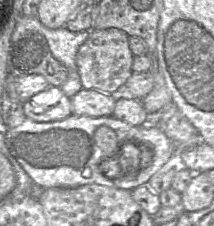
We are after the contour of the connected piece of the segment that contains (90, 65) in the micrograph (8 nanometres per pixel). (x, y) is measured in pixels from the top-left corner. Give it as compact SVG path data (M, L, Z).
M91 29L87 40L80 46L76 64L84 89L111 93L116 99L124 96L123 86L132 75L134 55L129 47L129 36L120 29Z

